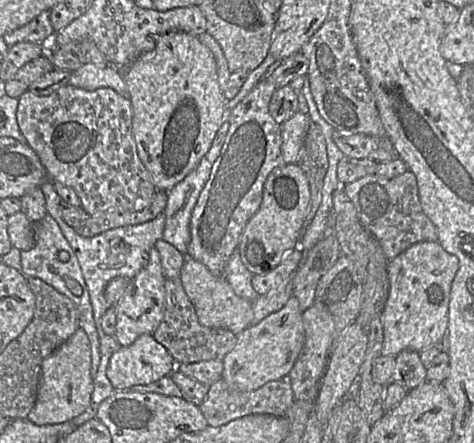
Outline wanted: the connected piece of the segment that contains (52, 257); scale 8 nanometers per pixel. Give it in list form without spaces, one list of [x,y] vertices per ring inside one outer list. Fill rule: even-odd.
[[[46,214],[42,220],[46,223],[44,248],[39,249],[38,251],[33,251],[29,254],[21,254],[21,272],[26,277],[39,278],[43,280],[47,284],[51,285],[55,290],[68,297],[75,304],[78,309],[79,327],[86,332],[91,345],[91,373],[94,378],[100,362],[100,339],[94,321],[93,307],[89,291],[86,287],[79,261],[73,249],[69,245],[69,242],[63,235],[58,223],[48,214]],[[61,251],[66,251],[69,254],[68,261],[61,262],[61,260],[58,259],[58,254]]]

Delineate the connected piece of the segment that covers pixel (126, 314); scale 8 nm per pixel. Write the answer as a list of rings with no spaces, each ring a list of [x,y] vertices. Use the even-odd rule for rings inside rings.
[[[154,246],[146,266],[129,281],[124,293],[114,306],[117,318],[114,337],[120,346],[128,346],[140,335],[152,334],[156,330],[165,311],[165,280],[159,251]]]

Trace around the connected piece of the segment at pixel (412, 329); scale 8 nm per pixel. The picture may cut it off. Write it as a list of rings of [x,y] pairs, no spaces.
[[[437,240],[415,243],[389,260],[388,296],[381,313],[381,355],[396,356],[404,350],[420,352],[440,344],[446,336],[451,284],[458,268],[458,258],[444,250]]]

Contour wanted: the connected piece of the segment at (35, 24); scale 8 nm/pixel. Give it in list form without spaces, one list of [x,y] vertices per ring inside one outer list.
[[[43,11],[27,24],[5,34],[2,41],[8,46],[19,42],[44,43],[44,46],[53,37],[54,28],[50,21],[50,11]]]

